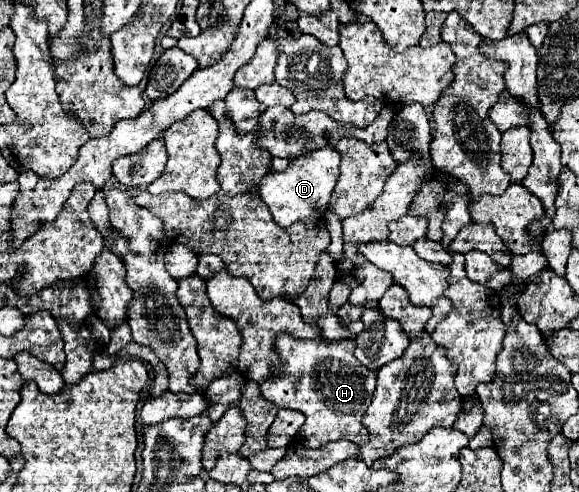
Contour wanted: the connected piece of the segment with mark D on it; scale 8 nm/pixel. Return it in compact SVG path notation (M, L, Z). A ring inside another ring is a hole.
M333 146L317 148L311 154L293 158L283 172L269 172L259 184L259 196L269 206L275 222L283 228L297 220L319 216L327 210L329 196L339 178L339 152Z

